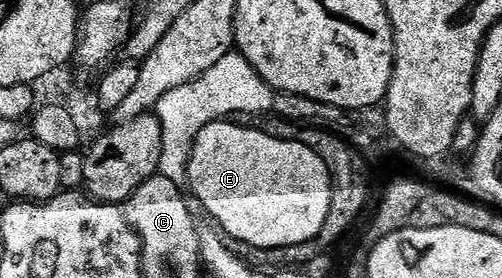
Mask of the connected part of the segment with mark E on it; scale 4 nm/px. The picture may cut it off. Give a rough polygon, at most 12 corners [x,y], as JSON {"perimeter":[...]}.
{"perimeter":[[215,120],[193,199],[263,249],[315,240],[334,206],[311,145]]}

